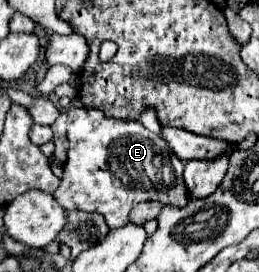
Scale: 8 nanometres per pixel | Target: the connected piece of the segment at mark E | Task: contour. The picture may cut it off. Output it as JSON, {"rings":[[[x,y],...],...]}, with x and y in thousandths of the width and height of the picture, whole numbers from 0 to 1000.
{"rings":[[[282,386],[259,401],[259,504],[266,504],[266,563],[243,607],[243,658],[205,724],[259,776],[367,776],[390,783],[429,842],[475,835],[498,820],[498,776],[514,754],[544,739],[606,739],[660,746],[676,761],[707,761],[730,746],[722,688],[707,680],[707,592],[660,555],[660,540],[614,496],[560,474],[537,445],[459,445],[413,438],[382,401],[336,401],[313,386]]]}

